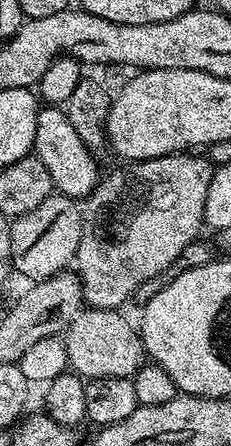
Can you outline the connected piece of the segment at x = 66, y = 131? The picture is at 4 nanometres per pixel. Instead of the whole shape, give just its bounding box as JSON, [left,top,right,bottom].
[32,105,102,199]

